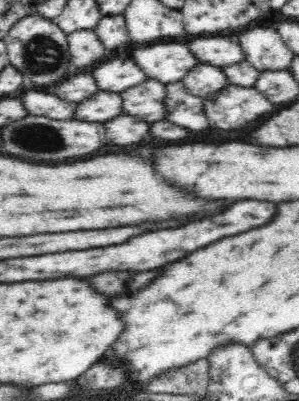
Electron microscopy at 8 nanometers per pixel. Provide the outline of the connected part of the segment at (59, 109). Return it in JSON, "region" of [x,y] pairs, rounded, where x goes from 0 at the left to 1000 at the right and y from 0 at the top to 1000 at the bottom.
{"region":[[[97,224],[57,237],[104,287],[151,287],[171,297],[244,297],[247,257],[224,257],[164,227]]]}

